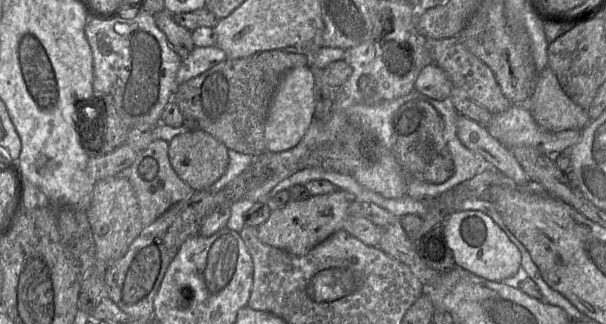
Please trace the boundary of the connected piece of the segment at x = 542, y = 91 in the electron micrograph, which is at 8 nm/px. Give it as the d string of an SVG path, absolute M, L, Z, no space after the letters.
M550 66L537 72L528 109L540 127L552 132L582 130L590 122L588 112L566 95Z

